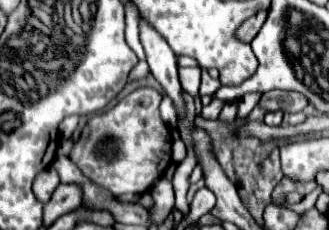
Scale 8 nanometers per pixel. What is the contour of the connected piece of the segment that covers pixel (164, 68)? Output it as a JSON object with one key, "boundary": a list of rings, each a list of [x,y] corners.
{"boundary":[[[140,17],[138,21],[140,25],[140,43],[146,51],[146,61],[150,65],[152,75],[158,79],[158,83],[164,87],[166,95],[172,97],[178,113],[184,111],[184,101],[182,101],[182,85],[178,79],[178,63],[176,63],[176,55],[170,49],[170,45],[166,43],[166,39],[162,39],[156,29],[152,29],[152,25]]]}

